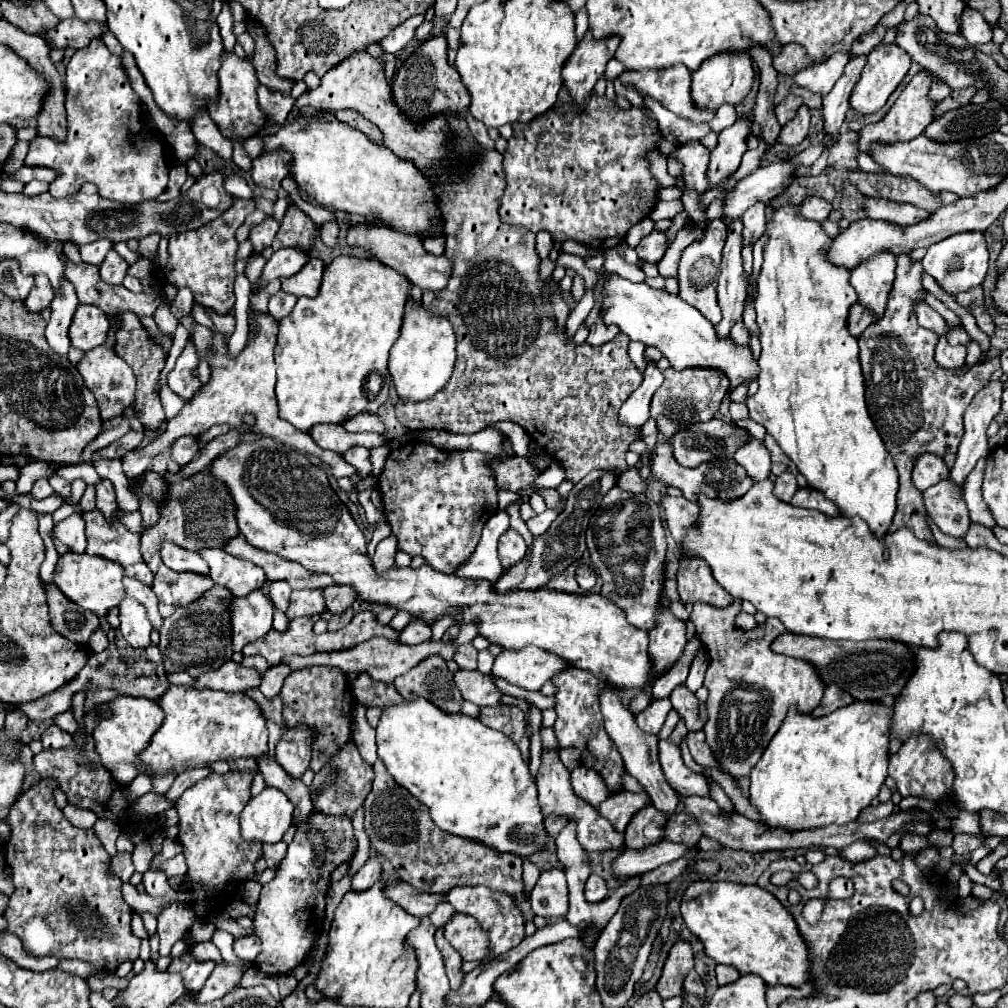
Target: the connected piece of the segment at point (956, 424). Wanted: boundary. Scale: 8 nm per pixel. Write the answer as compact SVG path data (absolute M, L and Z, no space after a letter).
M908 254L898 256L896 280L888 296L886 312L880 320L870 324L860 336L860 364L866 382L866 402L870 416L894 458L896 470L900 474L898 490L898 510L894 514L890 532L898 528L908 528L916 538L934 544L934 534L926 522L926 510L922 502L922 492L914 490L910 482L912 458L922 452L932 452L936 456L946 456L950 450L958 450L962 440L962 416L970 400L990 382L990 376L1000 368L1000 358L978 362L970 368L940 368L934 360L934 348L938 336L934 332L918 326L912 312L912 302L922 298L922 264L910 262Z

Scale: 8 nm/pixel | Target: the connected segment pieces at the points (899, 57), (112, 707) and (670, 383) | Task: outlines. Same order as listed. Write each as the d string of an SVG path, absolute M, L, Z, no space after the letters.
M878 44L866 56L866 66L862 68L860 80L856 82L856 86L850 94L850 108L854 108L860 114L870 114L870 112L880 110L886 104L888 96L896 90L896 86L906 76L910 64L912 64L910 56L906 56L906 52L902 52L902 48L898 48L896 44Z
M118 696L106 702L106 706L108 706L108 716L106 718L98 716L98 726L90 736L96 744L96 752L100 754L102 766L112 772L118 784L128 784L140 772L140 768L134 766L138 760L138 752L142 752L148 746L152 734L160 728L164 712L158 706L158 702L146 698L132 698L132 696Z
M668 368L664 370L664 384L656 390L650 404L650 418L656 420L658 430L664 438L672 438L682 428L688 428L696 422L712 420L718 412L718 406L728 390L728 380L722 376L722 372L714 372L714 368Z

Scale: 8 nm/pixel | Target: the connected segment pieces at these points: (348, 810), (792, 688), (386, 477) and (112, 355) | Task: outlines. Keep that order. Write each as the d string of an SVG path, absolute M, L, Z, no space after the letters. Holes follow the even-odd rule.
M348 742L332 760L330 764L326 764L316 776L314 776L314 782L312 782L312 790L314 790L314 808L318 810L318 786L322 782L322 812L324 814L332 814L332 816L350 816L350 820L354 818L356 810L360 808L360 804L364 802L364 798L368 796L370 788L372 788L372 780L374 780L374 772L372 772L372 766L366 764L360 754L358 754L358 748L354 742ZM336 774L338 776L338 784L330 784L326 786L326 776L332 776Z
M734 600L734 604L730 608L714 608L710 604L698 602L698 604L694 604L690 622L696 626L696 634L712 658L708 672L706 672L706 680L704 680L704 686L710 690L710 696L706 700L708 720L704 724L706 742L710 744L714 758L724 772L728 772L734 778L748 778L750 768L760 760L768 742L778 732L788 708L796 706L798 712L810 714L822 700L824 684L818 682L816 670L810 664L804 664L804 660L788 658L784 654L774 654L770 650L770 642L778 634L784 632L784 626L777 618L768 618L764 624L757 625L752 632L738 630L734 624L734 618L740 612L740 602L742 600Z
M508 438L498 456L486 456L478 450L442 450L422 440L412 440L394 448L378 478L378 490L382 494L386 522L398 538L398 548L410 556L424 556L424 560L440 572L456 572L476 550L484 524L498 512L498 486L494 474L490 474L490 460L506 460L510 456L516 454Z
M98 346L92 348L88 352L84 352L82 360L78 362L78 372L86 384L86 388L94 394L100 414L102 414L102 422L112 422L116 418L120 418L126 408L130 408L134 404L134 392L136 392L136 380L132 374L132 368L112 350L106 346Z

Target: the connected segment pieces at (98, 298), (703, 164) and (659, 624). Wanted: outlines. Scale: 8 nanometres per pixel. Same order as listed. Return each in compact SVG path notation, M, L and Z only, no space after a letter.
M66 260L66 280L70 280L76 288L80 304L90 304L96 308L102 308L106 316L116 316L120 312L134 312L138 318L154 316L156 308L160 306L158 294L142 294L142 292L130 292L128 288L110 286L100 280L98 266L90 264L72 264Z
M698 140L680 144L668 160L682 162L682 194L686 192L706 192L710 188L708 182L708 164L710 164L710 150L702 146Z
M662 598L662 614L656 620L656 628L650 632L650 662L654 664L654 678L666 674L684 654L686 646L686 622L674 618L668 610L668 600Z

